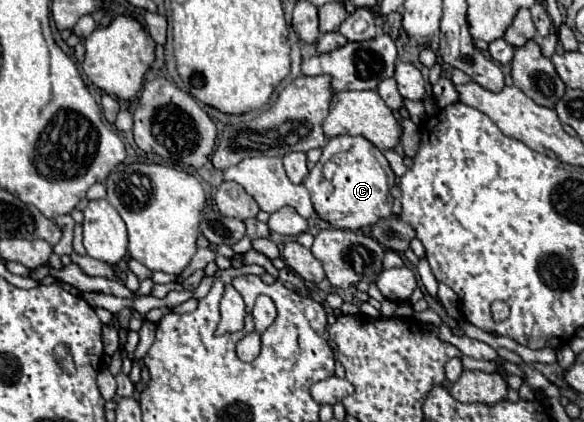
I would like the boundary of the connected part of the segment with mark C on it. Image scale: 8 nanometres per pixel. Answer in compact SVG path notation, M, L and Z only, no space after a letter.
M339 135L325 143L321 159L309 171L303 185L311 193L313 207L323 221L329 221L333 227L339 229L359 231L391 215L387 195L392 180L395 180L395 175L384 154L377 147L359 135Z

